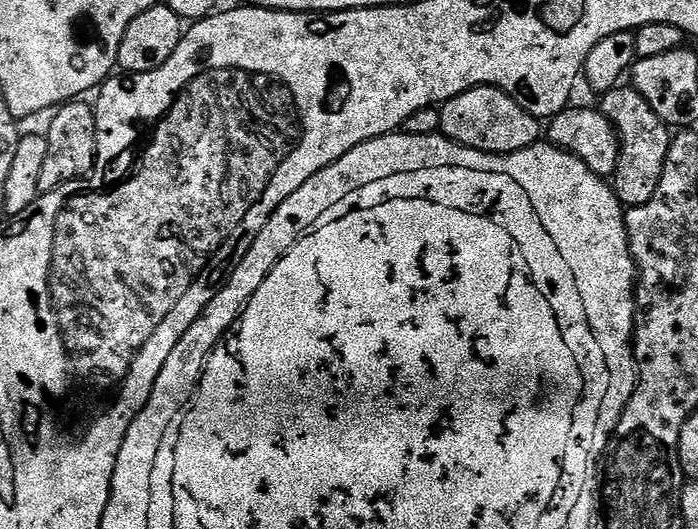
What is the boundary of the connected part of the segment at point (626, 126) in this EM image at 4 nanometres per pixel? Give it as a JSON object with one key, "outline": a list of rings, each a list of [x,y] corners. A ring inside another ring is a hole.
{"outline":[[[631,86],[614,87],[603,93],[599,100],[600,113],[611,120],[616,133],[620,135],[618,166],[610,183],[625,209],[637,208],[654,198],[654,190],[658,190],[658,182],[662,182],[662,170],[666,166],[673,129],[664,124],[654,110],[650,110],[650,102],[646,102],[646,98],[642,98],[642,94]]]}

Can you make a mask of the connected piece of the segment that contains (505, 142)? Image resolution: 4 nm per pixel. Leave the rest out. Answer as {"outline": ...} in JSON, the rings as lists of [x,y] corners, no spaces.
{"outline":[[[471,88],[442,105],[440,132],[463,148],[509,156],[511,152],[526,150],[537,143],[542,136],[542,124],[537,117],[522,110],[522,106],[518,106],[518,102],[514,102],[514,98],[501,88]]]}

